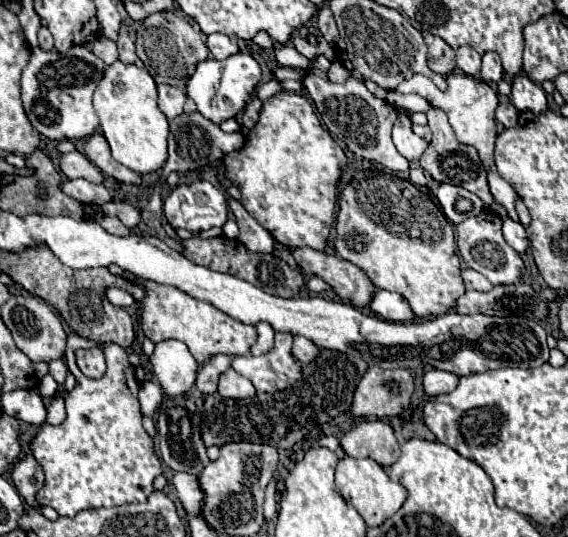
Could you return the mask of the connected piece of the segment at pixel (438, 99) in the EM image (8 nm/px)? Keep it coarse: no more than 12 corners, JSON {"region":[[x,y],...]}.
{"region":[[411,75],[395,91],[417,93],[447,113],[457,139],[473,145],[489,189],[513,221],[515,189],[493,161],[497,93],[471,75]]}

